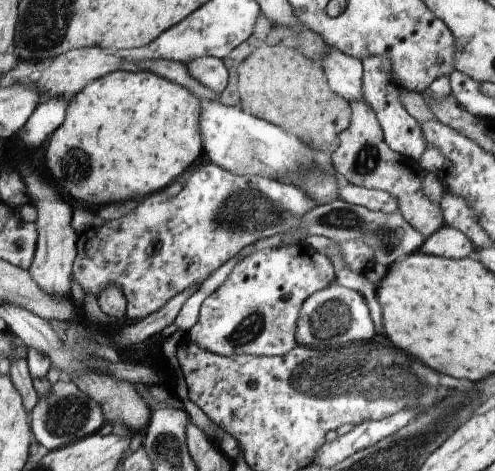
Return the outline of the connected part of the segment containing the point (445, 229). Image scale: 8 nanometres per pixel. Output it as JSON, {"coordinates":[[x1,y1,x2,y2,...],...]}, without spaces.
{"coordinates":[[446,224,434,231,424,241,421,248,422,252,447,259,468,257,473,255,476,250,469,235]]}

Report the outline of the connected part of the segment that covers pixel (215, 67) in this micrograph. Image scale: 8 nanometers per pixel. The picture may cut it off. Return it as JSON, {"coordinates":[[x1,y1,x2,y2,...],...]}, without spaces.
{"coordinates":[[205,56,195,58,193,61,184,63,188,72,206,88,220,95,228,82,228,67,224,66,223,60,216,57]]}

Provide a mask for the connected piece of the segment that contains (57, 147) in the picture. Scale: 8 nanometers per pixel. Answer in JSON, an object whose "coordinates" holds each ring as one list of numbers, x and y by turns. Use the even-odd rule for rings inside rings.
{"coordinates":[[113,70,108,75,104,75,102,78,86,85,85,89,76,94,69,102,64,122,52,133,50,144,48,144,48,149,46,150,46,160,48,160,50,174,55,178,58,186,64,188,64,192,60,190,60,193,64,194,64,196,70,196,76,204,85,208,98,210,102,204,122,202,122,200,136,201,136,198,146,198,146,194,149,196,156,190,162,190,176,176,180,176,184,170,188,170,194,164,194,160,202,154,202,141,204,139,200,138,200,118,200,100,196,98,193,91,188,90,185,86,170,82,152,71]]}

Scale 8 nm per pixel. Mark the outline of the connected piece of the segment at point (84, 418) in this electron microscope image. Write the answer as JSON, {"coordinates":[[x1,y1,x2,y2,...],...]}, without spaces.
{"coordinates":[[62,379,51,386,48,394,39,396,31,412,34,438,49,451,73,445,98,432,104,424,101,403,90,398,90,395,82,391,81,387,76,386,74,381]]}

